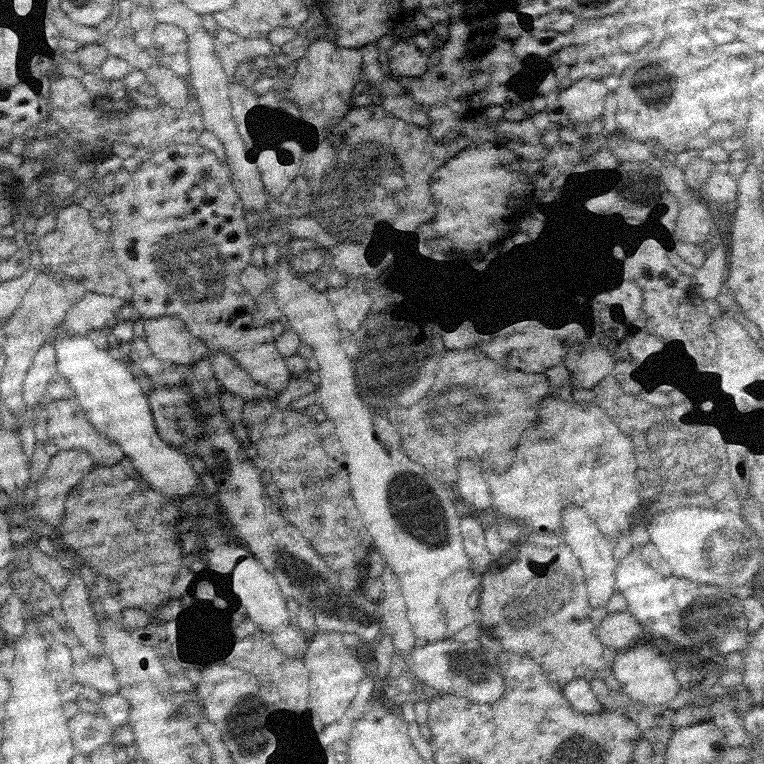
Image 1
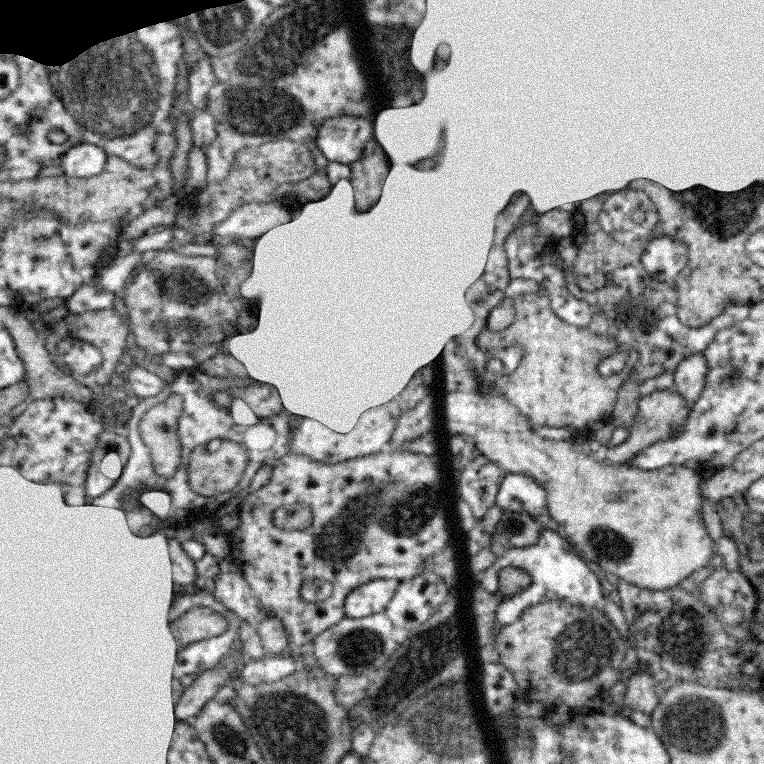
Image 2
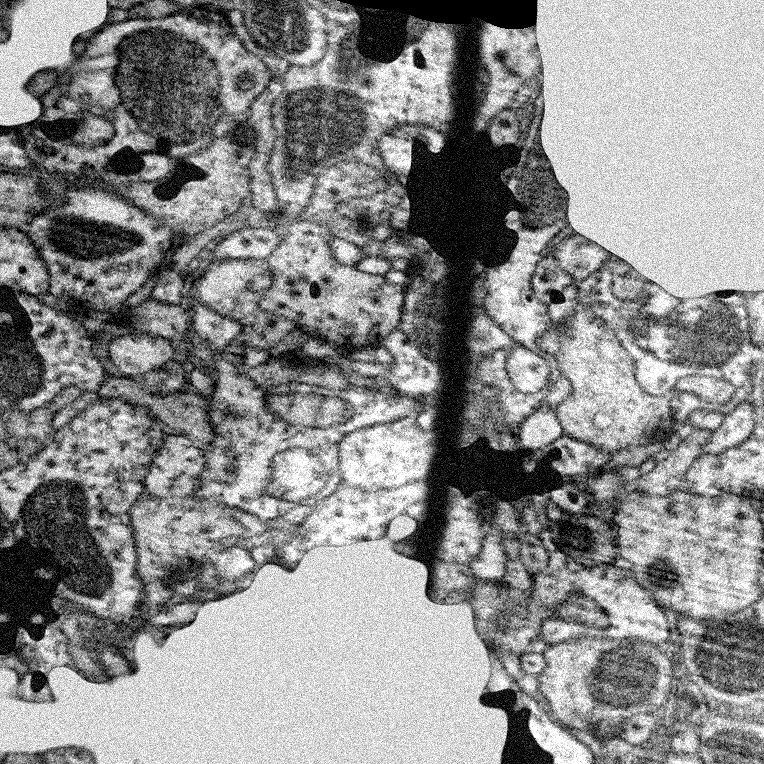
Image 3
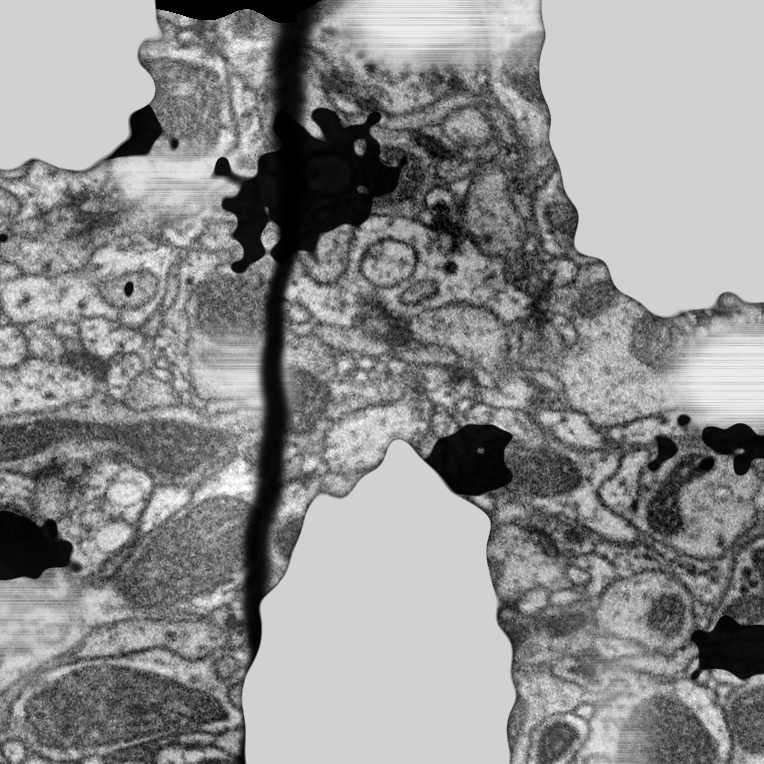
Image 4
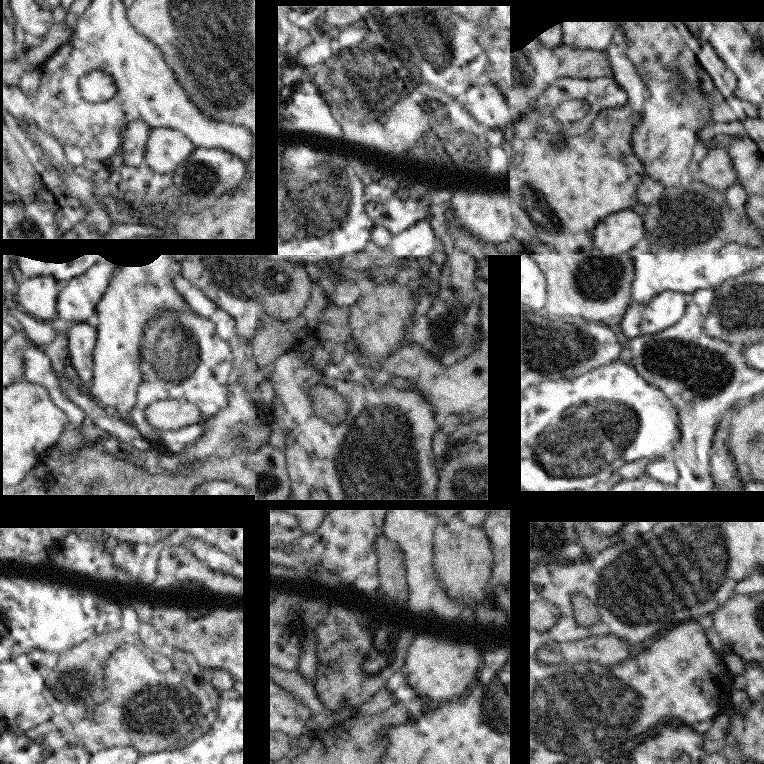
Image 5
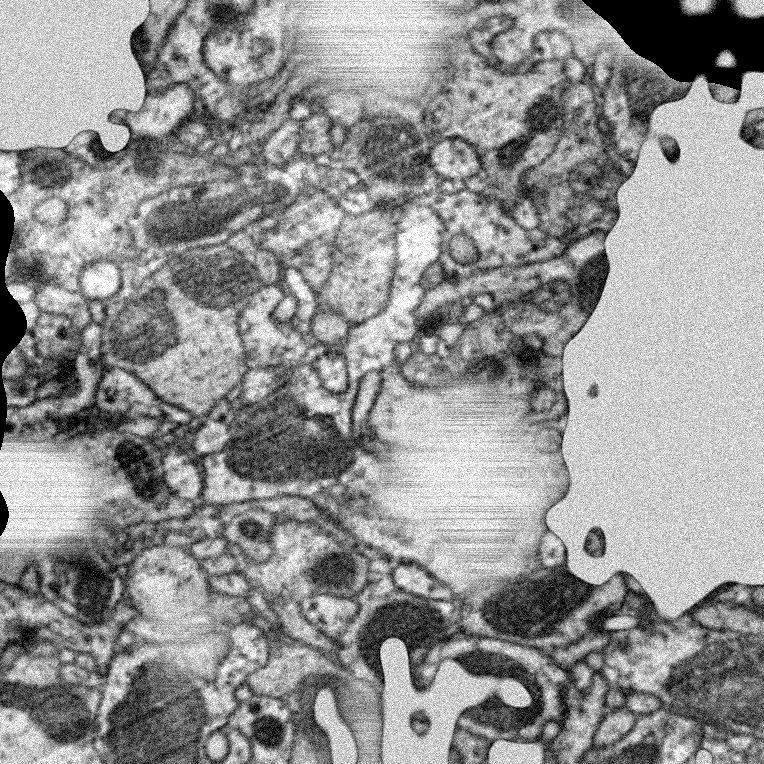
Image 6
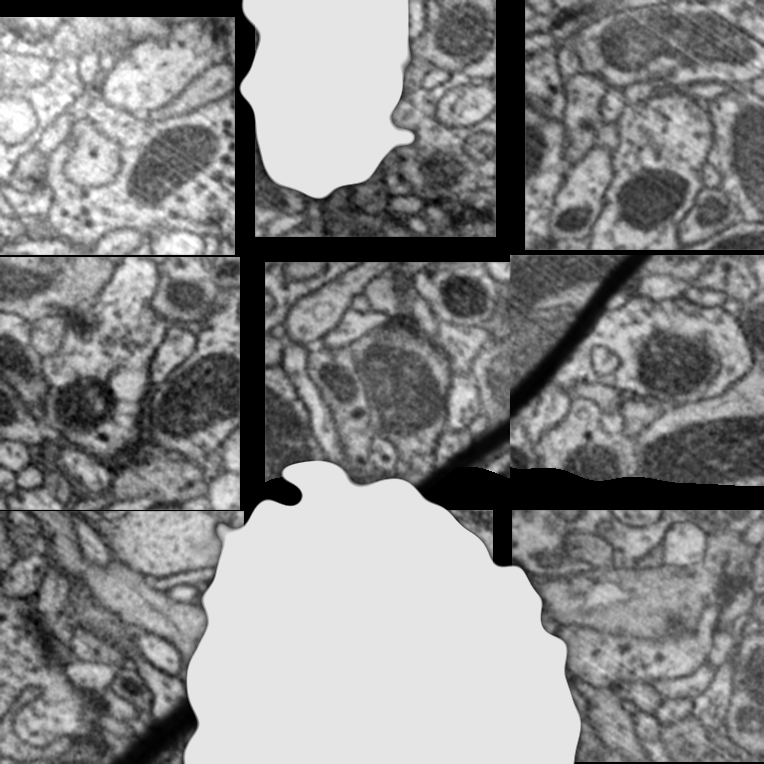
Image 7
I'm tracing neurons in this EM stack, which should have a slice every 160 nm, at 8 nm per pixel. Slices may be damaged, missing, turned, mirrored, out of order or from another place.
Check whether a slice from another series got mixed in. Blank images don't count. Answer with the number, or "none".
1

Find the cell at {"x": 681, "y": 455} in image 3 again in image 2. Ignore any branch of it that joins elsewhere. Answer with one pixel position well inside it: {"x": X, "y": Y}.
{"x": 662, "y": 416}

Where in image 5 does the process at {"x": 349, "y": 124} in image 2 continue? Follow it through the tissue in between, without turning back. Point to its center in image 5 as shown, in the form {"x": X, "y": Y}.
{"x": 619, "y": 234}

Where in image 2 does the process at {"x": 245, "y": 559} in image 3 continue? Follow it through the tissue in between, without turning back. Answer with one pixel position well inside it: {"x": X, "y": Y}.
{"x": 177, "y": 567}

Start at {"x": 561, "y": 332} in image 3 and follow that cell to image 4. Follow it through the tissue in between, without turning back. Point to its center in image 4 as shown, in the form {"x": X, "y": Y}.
{"x": 635, "y": 358}

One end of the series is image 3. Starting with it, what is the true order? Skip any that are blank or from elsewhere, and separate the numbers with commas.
3, 2, 7, 4, 6, 5

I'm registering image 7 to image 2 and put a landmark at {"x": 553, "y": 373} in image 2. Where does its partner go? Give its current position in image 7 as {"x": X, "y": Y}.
{"x": 157, "y": 522}

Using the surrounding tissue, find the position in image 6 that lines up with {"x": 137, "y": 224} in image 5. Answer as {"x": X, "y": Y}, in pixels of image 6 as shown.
{"x": 176, "y": 190}

